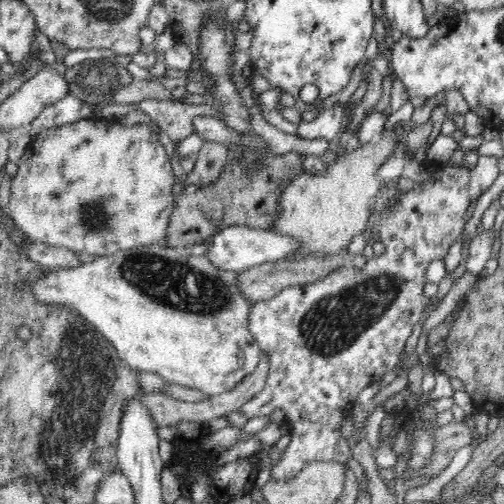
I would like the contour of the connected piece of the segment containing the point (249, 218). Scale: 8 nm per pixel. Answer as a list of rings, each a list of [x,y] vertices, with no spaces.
[[[296,151],[290,154],[280,155],[280,160],[273,154],[266,156],[262,160],[262,168],[256,174],[256,178],[245,178],[245,176],[234,177],[227,168],[223,169],[218,176],[218,180],[210,186],[196,186],[195,184],[188,184],[185,189],[176,195],[174,200],[174,210],[170,214],[168,229],[166,230],[165,239],[170,243],[170,246],[190,247],[195,244],[204,244],[204,240],[211,235],[215,235],[222,227],[230,225],[248,225],[255,229],[268,229],[274,225],[274,220],[278,218],[278,200],[284,186],[289,182],[288,178],[292,176],[292,168],[290,164],[298,164],[302,162],[302,154],[296,154]]]

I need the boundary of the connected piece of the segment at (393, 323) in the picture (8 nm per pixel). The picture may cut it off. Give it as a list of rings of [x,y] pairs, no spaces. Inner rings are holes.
[[[494,156],[479,157],[474,163],[474,166],[470,166],[470,169],[464,168],[464,166],[452,166],[452,164],[444,164],[444,166],[438,166],[434,168],[434,176],[431,176],[428,180],[422,182],[416,182],[412,186],[410,192],[402,192],[400,188],[382,188],[380,194],[373,198],[373,202],[370,202],[370,214],[374,218],[374,228],[376,228],[376,234],[378,234],[379,240],[386,246],[384,254],[381,254],[376,259],[367,260],[366,265],[359,270],[358,278],[356,278],[356,284],[352,288],[346,288],[346,296],[342,298],[340,302],[340,273],[338,269],[328,274],[326,278],[317,280],[316,282],[306,283],[304,285],[294,285],[291,287],[283,288],[277,295],[274,295],[270,300],[264,302],[258,302],[252,304],[249,326],[251,332],[253,332],[254,338],[257,338],[258,345],[261,350],[268,351],[270,353],[270,371],[266,380],[264,389],[251,398],[246,404],[243,404],[239,411],[246,416],[246,418],[254,418],[258,416],[268,416],[272,414],[275,408],[280,408],[286,413],[288,418],[288,426],[292,426],[292,440],[288,444],[288,448],[282,452],[282,456],[275,462],[275,465],[271,468],[271,478],[274,481],[286,481],[292,480],[298,472],[304,469],[304,466],[308,462],[314,461],[336,461],[343,462],[344,464],[351,458],[350,448],[348,440],[342,436],[342,422],[344,418],[348,417],[348,408],[352,408],[352,402],[358,398],[358,394],[369,384],[379,382],[385,374],[392,373],[392,371],[398,366],[400,358],[400,352],[405,348],[406,340],[408,336],[412,334],[416,322],[422,320],[422,314],[426,310],[426,306],[430,304],[431,300],[428,300],[424,296],[424,284],[426,284],[426,270],[432,260],[444,259],[444,256],[448,254],[450,246],[452,244],[458,245],[460,236],[463,232],[463,226],[466,223],[466,214],[469,214],[470,204],[476,203],[478,198],[494,184],[494,180],[499,174],[497,158]],[[390,200],[396,200],[398,204],[394,208],[390,208]]]

